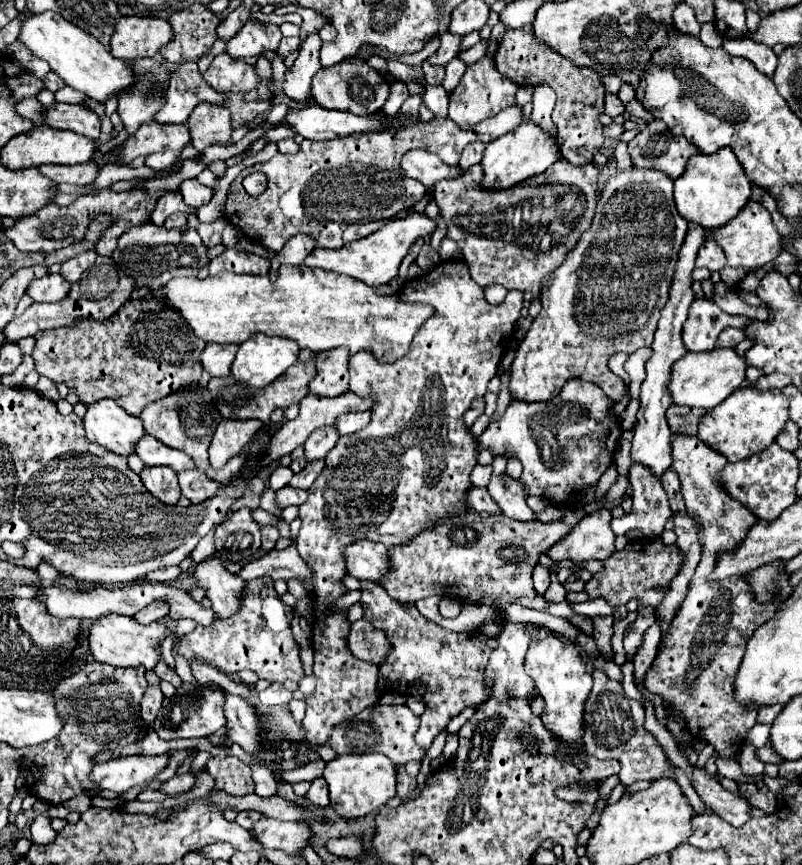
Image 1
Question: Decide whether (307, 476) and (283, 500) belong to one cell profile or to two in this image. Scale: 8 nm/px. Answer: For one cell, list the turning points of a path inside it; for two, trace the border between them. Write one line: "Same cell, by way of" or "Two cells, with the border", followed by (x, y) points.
Two cells, with the border (288, 485), (293, 486), (293, 488), (308, 490)

